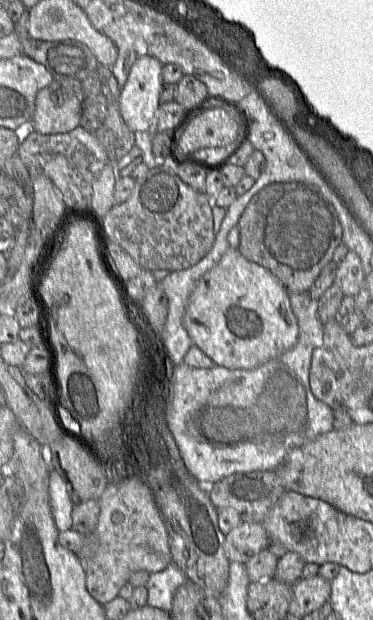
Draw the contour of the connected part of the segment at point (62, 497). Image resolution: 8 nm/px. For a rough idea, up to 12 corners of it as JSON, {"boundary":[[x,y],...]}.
{"boundary":[[49,473],[49,503],[57,529],[71,529],[74,505],[65,482]]}

